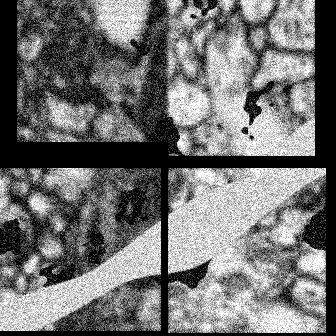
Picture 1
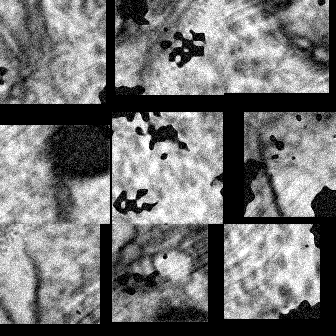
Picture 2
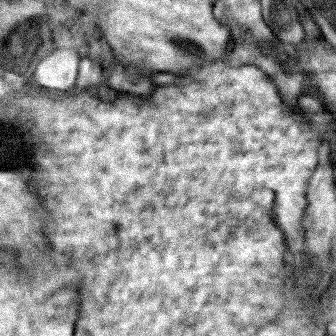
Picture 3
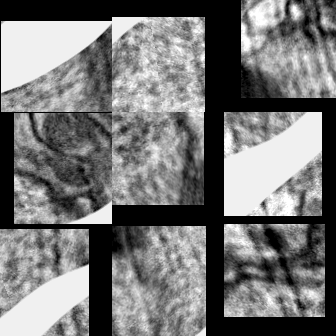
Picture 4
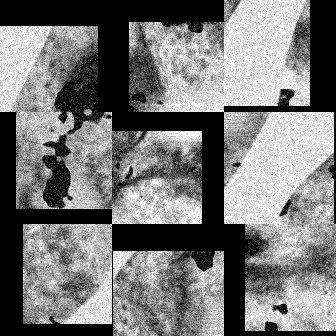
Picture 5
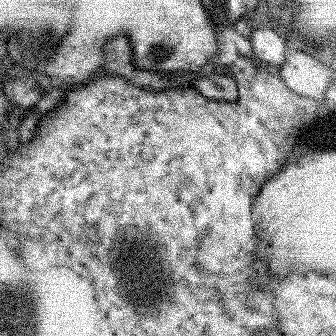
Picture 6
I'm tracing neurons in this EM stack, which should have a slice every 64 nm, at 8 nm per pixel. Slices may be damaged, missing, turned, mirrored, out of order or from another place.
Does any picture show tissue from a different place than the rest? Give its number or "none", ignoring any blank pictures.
1

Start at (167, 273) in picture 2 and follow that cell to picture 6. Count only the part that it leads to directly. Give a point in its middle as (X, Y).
(265, 45)

